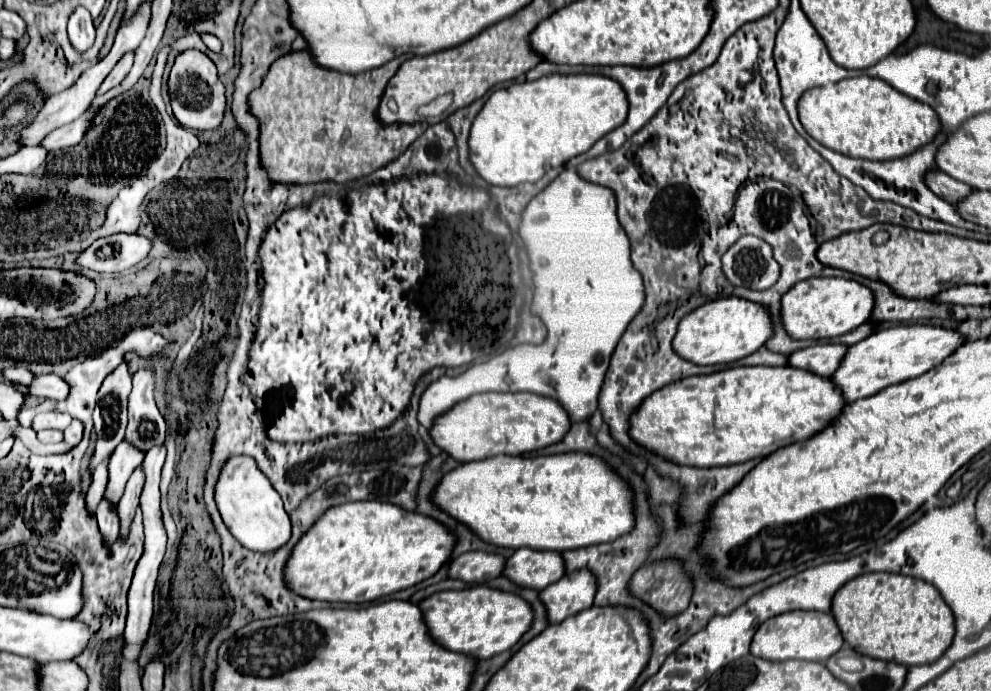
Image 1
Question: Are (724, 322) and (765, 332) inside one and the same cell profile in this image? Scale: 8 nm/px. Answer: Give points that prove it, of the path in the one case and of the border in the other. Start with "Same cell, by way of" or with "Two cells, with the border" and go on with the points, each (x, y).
Same cell, by way of (726, 320)

